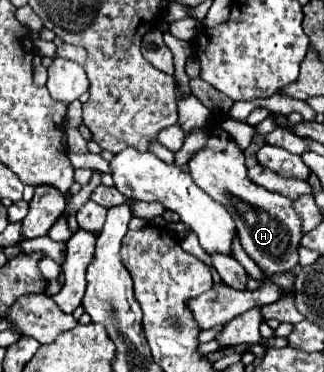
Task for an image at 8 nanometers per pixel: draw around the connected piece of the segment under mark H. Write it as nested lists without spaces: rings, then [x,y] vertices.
[[[220,127],[210,129],[208,145],[196,153],[190,163],[190,175],[196,185],[206,191],[214,201],[222,203],[232,219],[236,221],[238,239],[242,249],[252,257],[252,261],[262,269],[266,277],[278,273],[294,273],[298,267],[298,247],[302,239],[302,223],[296,215],[292,201],[280,193],[272,193],[248,179],[244,165],[244,153],[238,149],[236,141]]]

